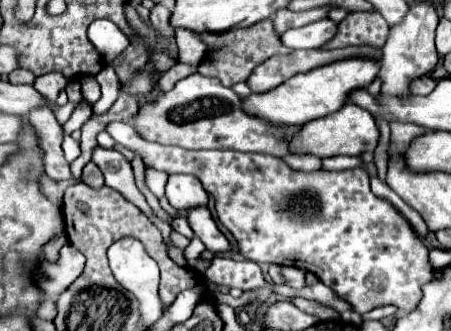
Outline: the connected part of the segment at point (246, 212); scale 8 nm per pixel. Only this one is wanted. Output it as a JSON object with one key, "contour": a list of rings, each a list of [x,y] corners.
{"contour":[[[109,123],[107,133],[137,153],[145,167],[165,173],[191,173],[199,177],[205,191],[215,199],[219,221],[231,231],[239,253],[257,263],[291,265],[315,273],[327,287],[331,287],[357,313],[367,313],[381,305],[395,305],[399,311],[415,309],[421,299],[421,287],[433,279],[429,265],[429,249],[415,235],[409,221],[389,203],[375,197],[369,189],[369,175],[365,169],[347,171],[313,171],[303,173],[285,165],[283,159],[239,153],[239,151],[189,151],[181,147],[167,147],[149,143],[137,137],[129,123]]]}

